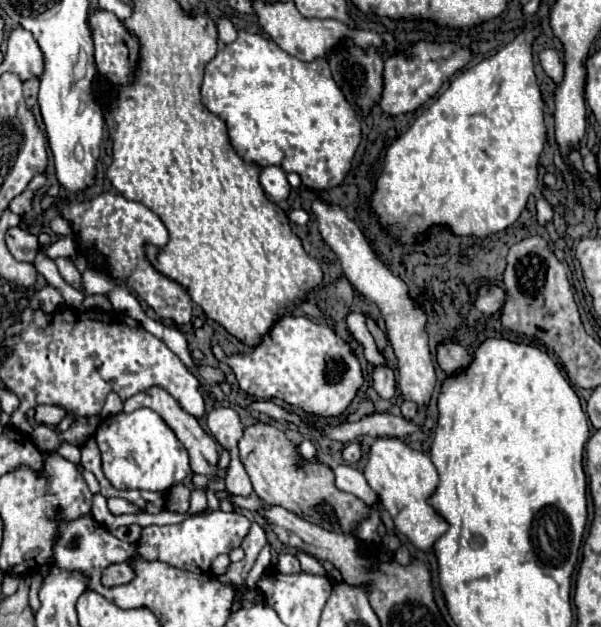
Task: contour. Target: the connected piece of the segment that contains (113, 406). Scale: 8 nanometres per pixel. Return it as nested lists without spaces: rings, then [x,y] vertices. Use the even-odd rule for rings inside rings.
[[[108,394],[108,398],[106,398],[106,404],[104,404],[104,408],[102,408],[102,412],[100,412],[100,416],[102,418],[106,418],[106,416],[112,416],[112,414],[118,414],[122,410],[122,400],[118,398],[118,394]]]

